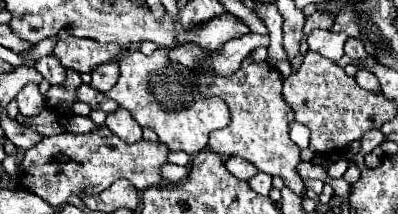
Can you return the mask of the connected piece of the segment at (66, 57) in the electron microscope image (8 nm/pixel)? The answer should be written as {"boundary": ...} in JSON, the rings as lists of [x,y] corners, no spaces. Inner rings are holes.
{"boundary":[[[71,28],[61,30],[57,36],[59,42],[53,48],[53,56],[57,56],[65,68],[77,72],[93,72],[97,66],[117,60],[123,50],[117,44],[101,44],[93,38],[77,38],[71,34]]]}

